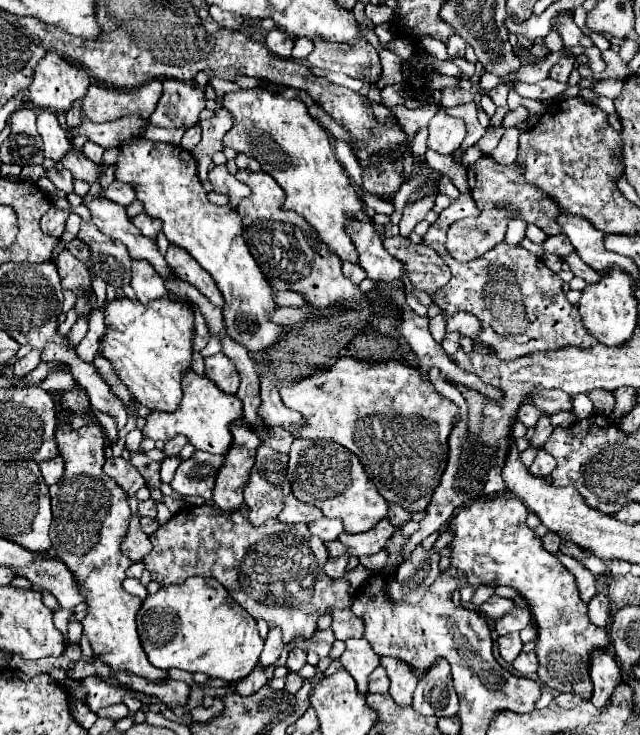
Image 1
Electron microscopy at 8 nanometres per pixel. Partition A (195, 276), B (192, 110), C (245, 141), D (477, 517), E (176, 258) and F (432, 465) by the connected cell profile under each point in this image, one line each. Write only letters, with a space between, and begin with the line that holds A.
A E
B
C
D
F

